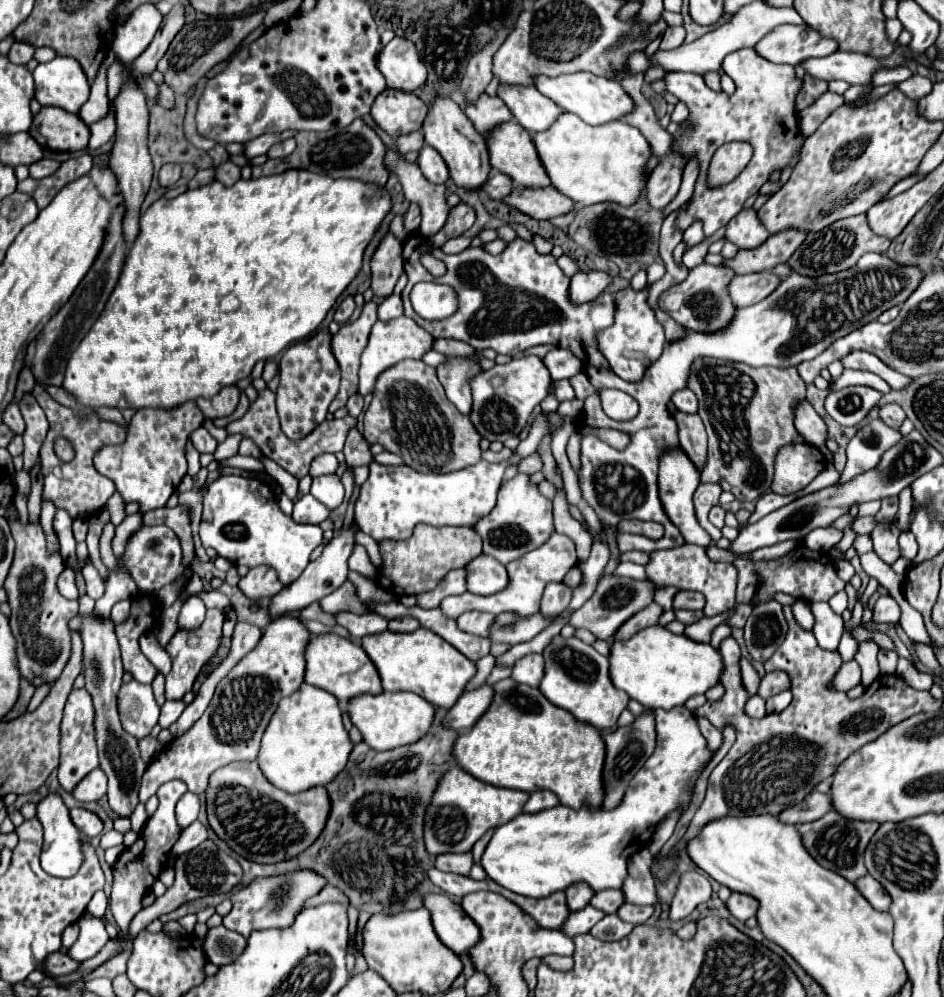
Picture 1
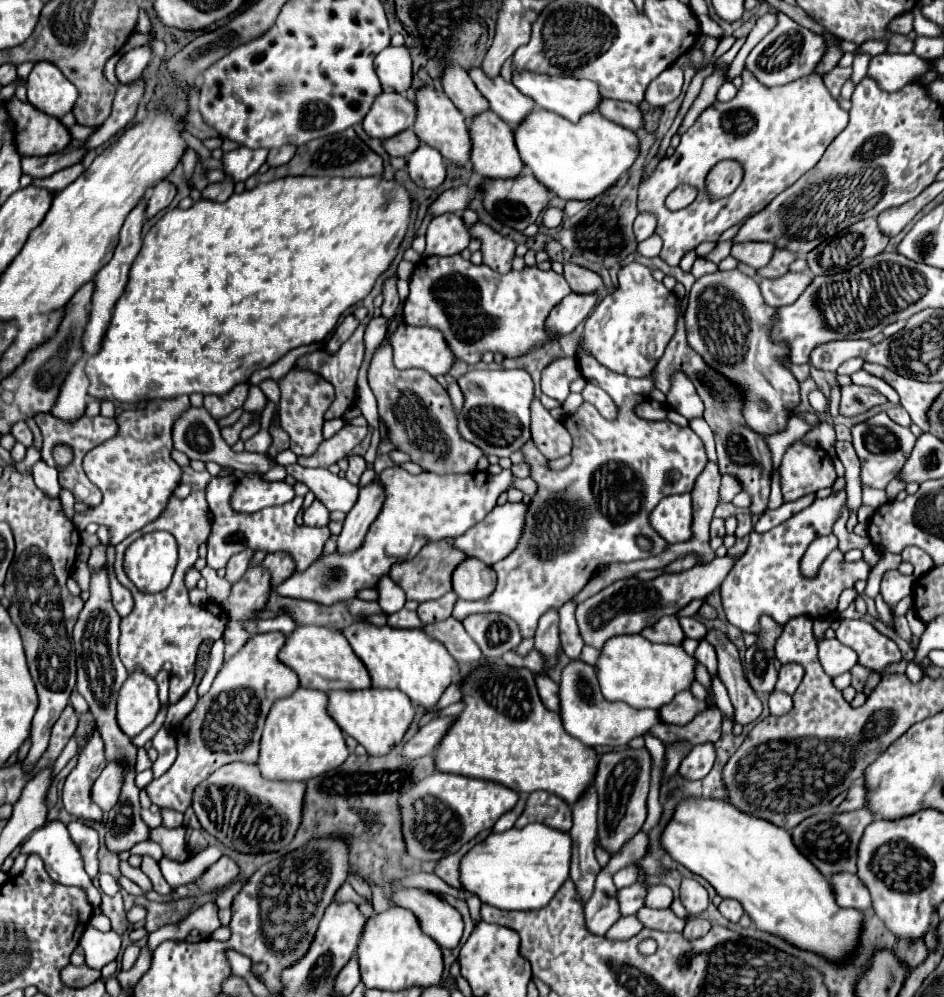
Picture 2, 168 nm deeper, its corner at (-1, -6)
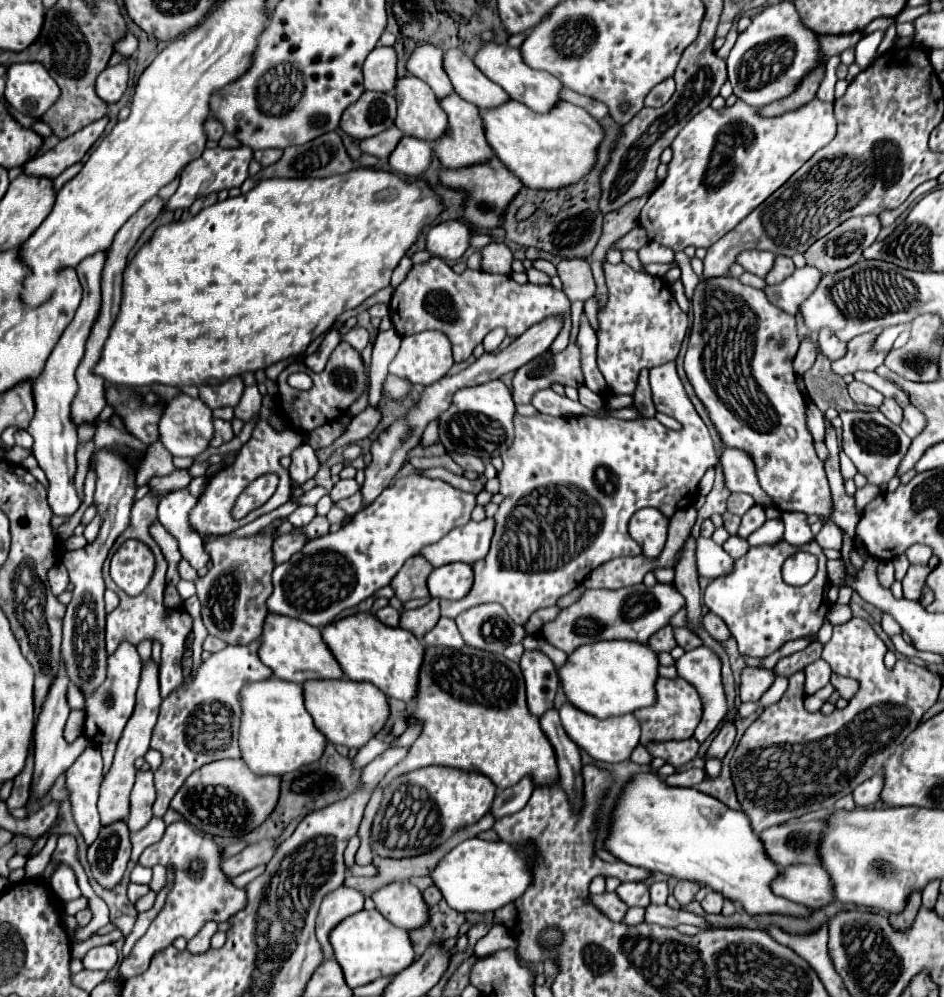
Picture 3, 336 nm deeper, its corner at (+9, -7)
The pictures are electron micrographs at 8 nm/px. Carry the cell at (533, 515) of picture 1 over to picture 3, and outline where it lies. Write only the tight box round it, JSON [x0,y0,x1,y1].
[420,517,496,567]

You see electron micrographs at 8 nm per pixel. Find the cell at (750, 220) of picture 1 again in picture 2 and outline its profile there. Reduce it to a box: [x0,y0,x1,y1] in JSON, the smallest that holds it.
[732,242,774,268]

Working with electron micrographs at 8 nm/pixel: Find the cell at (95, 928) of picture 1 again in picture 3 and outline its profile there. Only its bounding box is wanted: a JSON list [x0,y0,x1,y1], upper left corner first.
[82,945,118,971]

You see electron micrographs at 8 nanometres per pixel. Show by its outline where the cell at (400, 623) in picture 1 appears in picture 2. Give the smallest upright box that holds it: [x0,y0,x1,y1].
[388,608,422,628]

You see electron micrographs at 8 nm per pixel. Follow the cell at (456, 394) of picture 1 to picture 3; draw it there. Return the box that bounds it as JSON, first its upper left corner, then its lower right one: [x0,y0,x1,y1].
[422,419,438,446]

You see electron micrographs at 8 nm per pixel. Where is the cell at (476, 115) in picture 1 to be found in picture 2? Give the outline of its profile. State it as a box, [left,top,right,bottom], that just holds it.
[440,64,488,124]

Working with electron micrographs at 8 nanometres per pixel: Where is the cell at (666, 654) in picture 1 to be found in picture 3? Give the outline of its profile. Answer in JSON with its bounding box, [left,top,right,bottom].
[558,641,658,719]

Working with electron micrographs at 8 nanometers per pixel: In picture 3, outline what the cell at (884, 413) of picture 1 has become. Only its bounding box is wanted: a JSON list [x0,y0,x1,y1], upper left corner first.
[880,399,902,425]

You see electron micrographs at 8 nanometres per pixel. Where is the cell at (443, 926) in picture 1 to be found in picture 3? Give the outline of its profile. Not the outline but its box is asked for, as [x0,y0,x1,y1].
[372,881,430,931]

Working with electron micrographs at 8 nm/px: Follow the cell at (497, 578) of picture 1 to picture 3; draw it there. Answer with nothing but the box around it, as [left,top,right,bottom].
[428,563,474,599]

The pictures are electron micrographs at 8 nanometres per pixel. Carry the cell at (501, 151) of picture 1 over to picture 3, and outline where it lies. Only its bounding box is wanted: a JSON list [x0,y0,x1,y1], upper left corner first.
[434,93,494,169]

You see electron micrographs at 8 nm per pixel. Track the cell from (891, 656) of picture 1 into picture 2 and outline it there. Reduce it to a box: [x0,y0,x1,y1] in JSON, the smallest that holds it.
[818,638,858,678]

